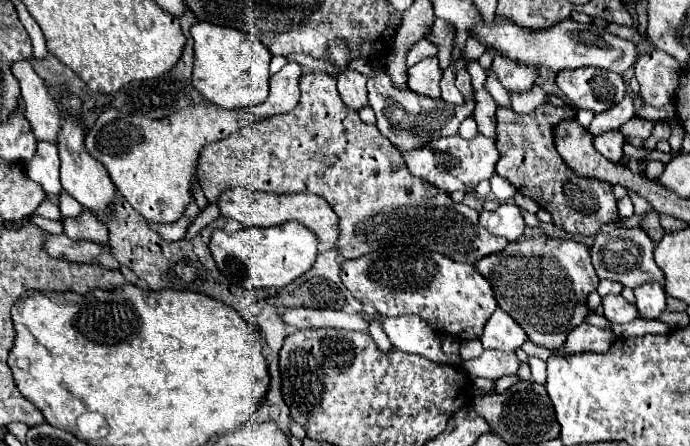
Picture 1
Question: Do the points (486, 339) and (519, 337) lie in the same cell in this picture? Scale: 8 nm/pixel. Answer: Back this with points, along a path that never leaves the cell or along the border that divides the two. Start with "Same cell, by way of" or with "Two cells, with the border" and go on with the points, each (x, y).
Same cell, by way of (488, 333), (502, 335)

